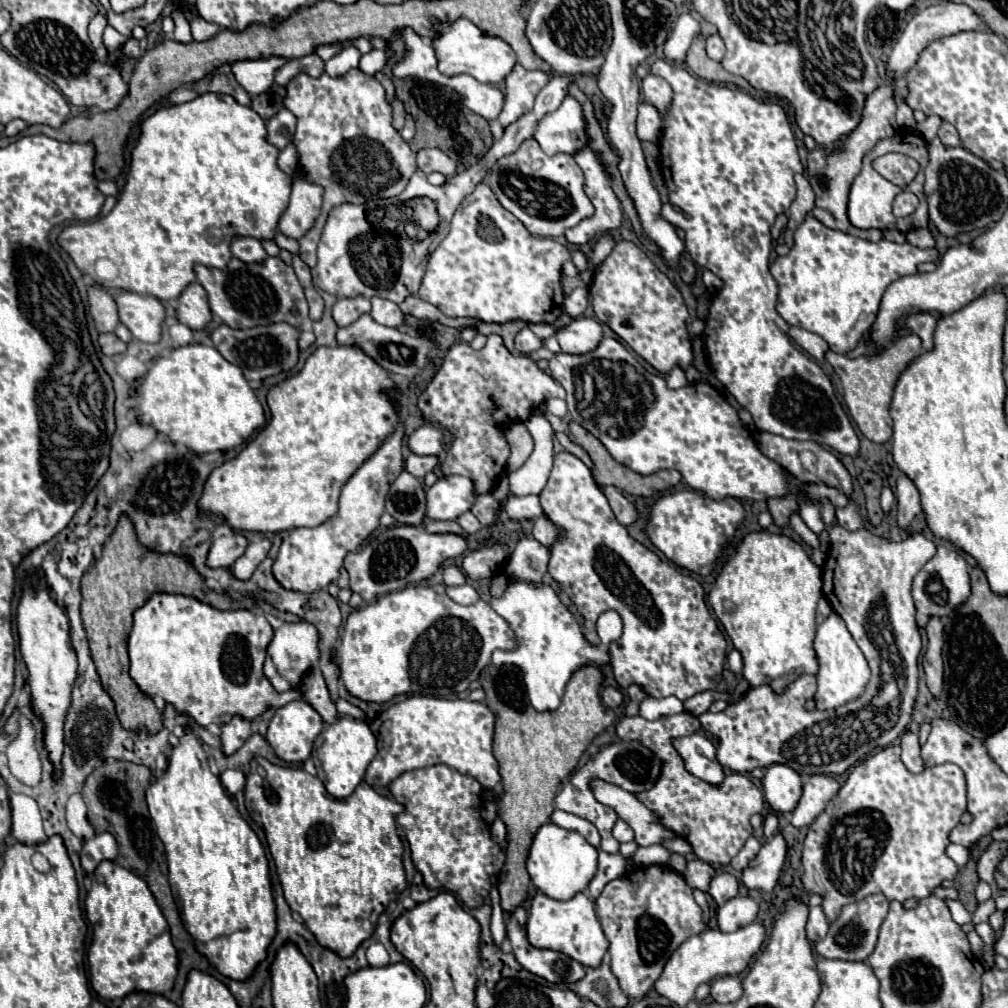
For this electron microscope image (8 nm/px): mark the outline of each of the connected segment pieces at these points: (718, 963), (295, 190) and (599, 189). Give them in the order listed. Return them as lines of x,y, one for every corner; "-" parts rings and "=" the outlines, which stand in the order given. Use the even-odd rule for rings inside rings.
752,922
736,932
724,934
718,928
708,928
696,936
690,936
686,942
682,942
670,960
666,962
660,978
654,984
654,990
668,998
670,1002
676,1002
678,1006
686,1006
702,982
710,982
718,976
736,976
748,968
750,958
760,950
764,942
764,926
758,922
=
296,172
292,178
290,204
278,222
278,230
294,240
300,240
304,234
308,234
320,216
322,192
324,190
318,184
306,182
302,174
=
582,148
580,152
576,152
574,154
574,158
576,158
576,162
578,162
578,166
582,168
582,172
584,172
584,192
586,192
586,196
590,198
590,202
594,204
594,208
596,208
596,212
594,212
594,216
592,218
586,218
584,222
580,222
576,228
572,228
572,230
566,230
566,240
570,242
570,244
574,244
574,246
590,246
590,242
592,240
596,240
596,238
600,238
600,234
610,234
610,232
614,232
614,230
618,230
620,226
622,226
622,220
624,220
624,212
622,212
622,206
620,206
620,200
616,198
616,194
614,194
614,190
612,190
612,184
610,184
610,180
608,180
608,176
604,174
604,170
602,170
602,166
600,166
600,162
596,160
596,156
594,156
594,152
590,150
590,148

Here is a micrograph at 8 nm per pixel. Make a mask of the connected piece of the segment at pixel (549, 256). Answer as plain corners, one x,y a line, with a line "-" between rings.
478,184
458,206
448,236
430,254
418,296
450,318
552,324
562,314
560,268
566,260
570,252
558,240
532,236
500,206
488,184

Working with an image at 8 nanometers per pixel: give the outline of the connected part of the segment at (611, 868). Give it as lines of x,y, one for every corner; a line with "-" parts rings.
598,850
598,872
588,884
588,894
592,898
598,898
610,880
620,878
624,874
626,874
626,858
622,854
608,854
604,850

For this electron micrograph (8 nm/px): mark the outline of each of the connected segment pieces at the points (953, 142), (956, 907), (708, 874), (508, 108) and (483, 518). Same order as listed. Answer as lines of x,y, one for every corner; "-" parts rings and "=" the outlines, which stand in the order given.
946,122
940,126
940,140
944,142
944,146
960,146
962,144
956,128
952,124
946,124
=
946,900
950,912
952,912
952,918
958,922
958,924
968,924
972,920
972,916
964,910
964,906
958,902
958,900
=
694,858
694,860
688,862
684,878
686,878
686,882
688,882
692,888
700,888
702,892
706,892
706,890
708,890
708,882
712,880
714,872
716,872
716,870
714,870
708,862
702,862
702,860
=
520,64
512,68
504,84
504,108
498,116
498,124
506,130
512,122
520,120
532,110
536,94
546,86
550,76
544,70
526,70
=
486,494
486,496
476,496
474,506
472,506
472,514
476,514
476,518
480,520
482,526
490,526
492,522
496,522
496,514
498,514
498,502

